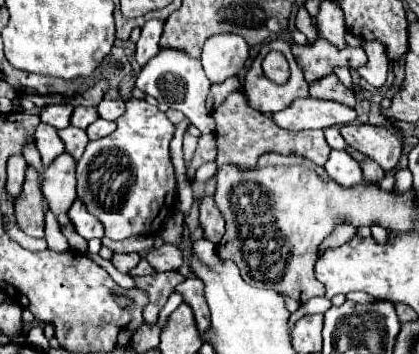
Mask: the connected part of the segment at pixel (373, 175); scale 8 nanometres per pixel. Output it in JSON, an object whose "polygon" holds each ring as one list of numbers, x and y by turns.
{"polygon":[[346,147,346,151,348,151,356,161,360,161,362,171,364,171,364,179,366,179,366,181,372,183,372,181,378,181,378,179,384,177,382,167,380,167,378,163,374,163,370,157,364,157,360,151,356,151,356,149,352,149,352,147]]}

